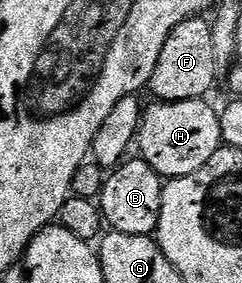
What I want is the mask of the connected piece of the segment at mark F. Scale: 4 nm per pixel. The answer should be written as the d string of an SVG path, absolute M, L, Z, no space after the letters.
M194 16L180 22L180 26L168 34L168 42L164 42L164 50L160 50L160 62L156 62L156 70L148 85L148 92L154 95L155 101L184 102L209 97L214 83L220 80L216 74L216 49L212 46L210 25L209 19Z

